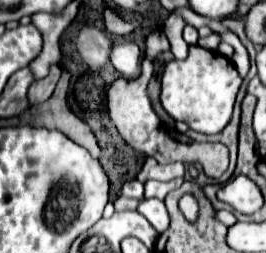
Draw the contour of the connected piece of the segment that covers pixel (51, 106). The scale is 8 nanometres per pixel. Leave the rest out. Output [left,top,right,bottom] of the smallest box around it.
[21,70,101,158]

